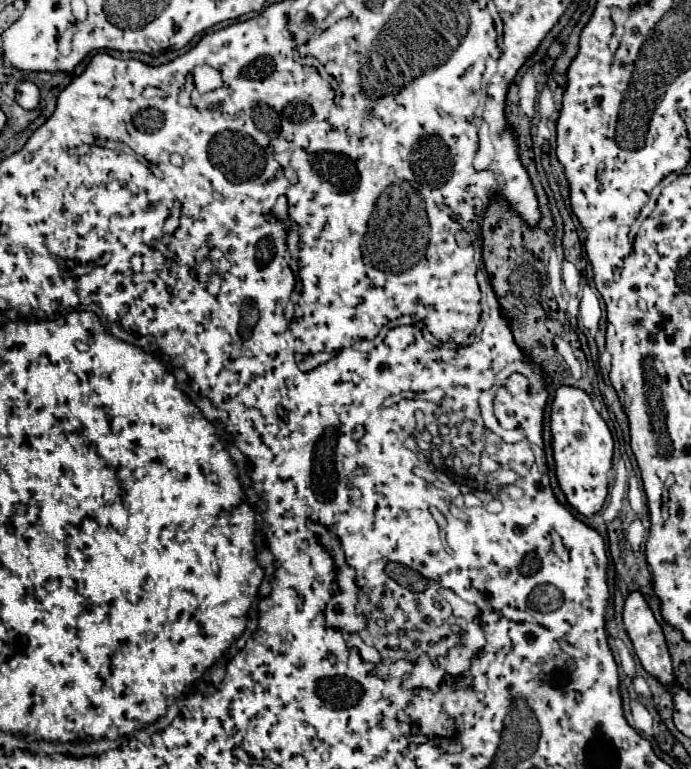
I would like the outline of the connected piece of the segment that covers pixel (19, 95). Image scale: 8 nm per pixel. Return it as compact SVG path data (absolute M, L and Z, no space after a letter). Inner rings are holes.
M22 80L16 88L16 102L26 108L26 110L32 110L38 106L40 102L40 90L34 82L28 82L28 80Z

